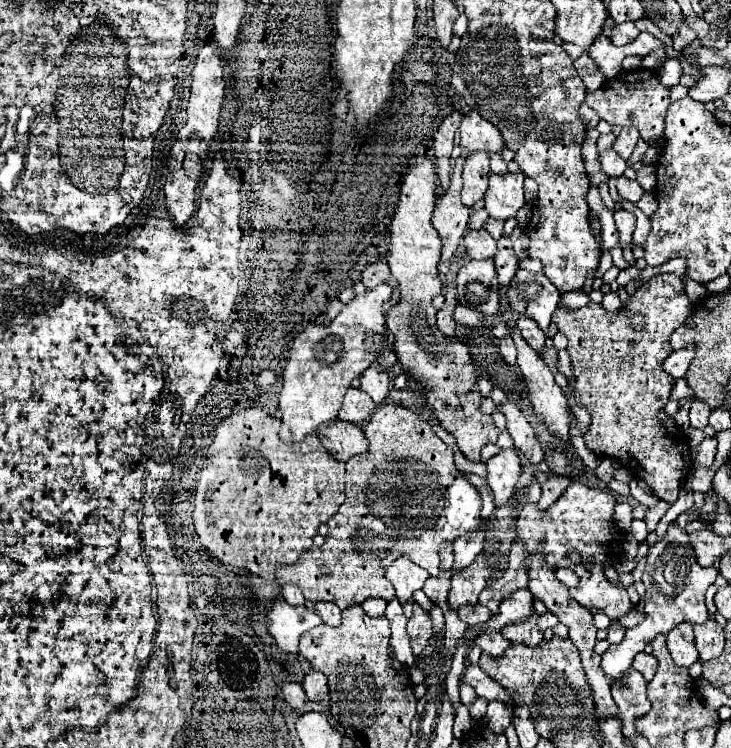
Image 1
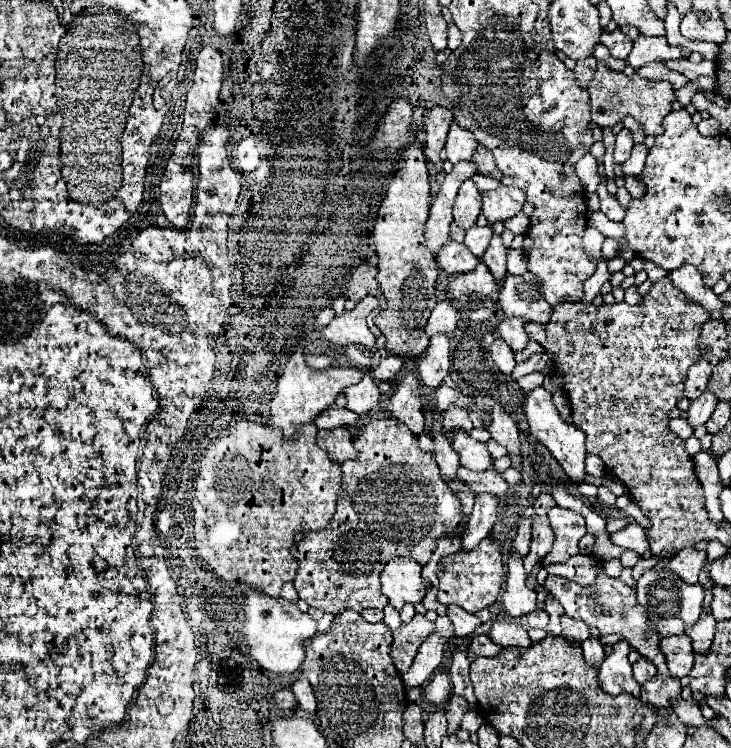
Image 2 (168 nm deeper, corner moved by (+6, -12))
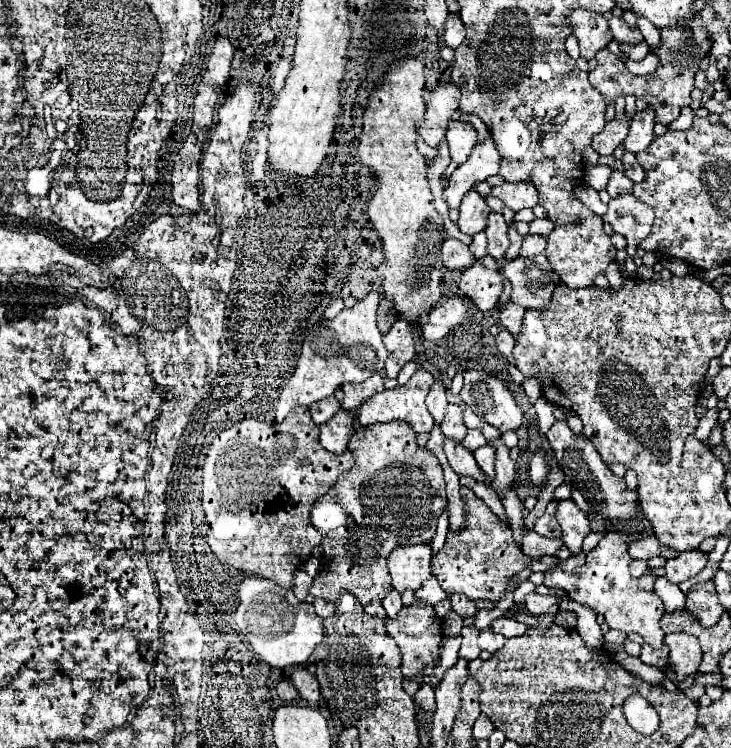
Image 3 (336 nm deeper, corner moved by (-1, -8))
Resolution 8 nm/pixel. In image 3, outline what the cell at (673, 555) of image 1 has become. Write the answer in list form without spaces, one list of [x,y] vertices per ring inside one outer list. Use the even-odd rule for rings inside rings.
[[[660,576],[660,578],[656,580],[654,592],[662,598],[666,612],[676,612],[676,610],[682,610],[682,608],[684,608],[686,594],[684,594],[676,584],[670,584],[664,576]]]

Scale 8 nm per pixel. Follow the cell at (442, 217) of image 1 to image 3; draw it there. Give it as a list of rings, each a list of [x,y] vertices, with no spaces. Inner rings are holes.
[[[488,136],[486,140],[478,142],[472,148],[468,160],[462,166],[458,166],[450,176],[448,188],[444,190],[444,200],[448,202],[448,206],[458,208],[464,194],[472,190],[474,184],[484,182],[488,176],[498,174],[498,168],[500,168],[500,154],[494,148],[494,140]]]

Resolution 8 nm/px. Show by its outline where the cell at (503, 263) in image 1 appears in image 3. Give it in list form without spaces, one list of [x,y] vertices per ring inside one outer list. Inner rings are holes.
[[[490,212],[488,226],[486,226],[486,236],[488,236],[488,254],[496,258],[498,262],[504,260],[504,254],[508,250],[508,224],[500,212]]]

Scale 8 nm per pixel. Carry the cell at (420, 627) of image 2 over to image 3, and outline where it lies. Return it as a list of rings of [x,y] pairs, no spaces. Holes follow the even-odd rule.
[[[414,600],[410,606],[404,606],[396,620],[386,618],[386,632],[396,640],[402,652],[402,674],[404,678],[426,678],[434,676],[434,666],[440,660],[440,642],[442,642],[442,620],[436,616],[434,606],[424,600]]]

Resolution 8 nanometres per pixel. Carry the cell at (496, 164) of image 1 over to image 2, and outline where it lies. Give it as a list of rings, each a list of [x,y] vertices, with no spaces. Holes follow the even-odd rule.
[[[479,146],[479,150],[477,150],[475,164],[477,164],[481,176],[489,176],[489,174],[496,169],[496,162],[493,160],[493,154],[491,154],[489,150],[485,150],[483,146]]]

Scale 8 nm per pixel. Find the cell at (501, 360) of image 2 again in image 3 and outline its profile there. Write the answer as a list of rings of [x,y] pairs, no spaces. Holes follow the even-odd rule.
[[[500,330],[500,332],[498,332],[498,336],[496,336],[496,346],[498,346],[498,350],[508,358],[510,364],[514,364],[514,356],[512,356],[514,344],[516,344],[516,338],[514,338],[508,330]]]

